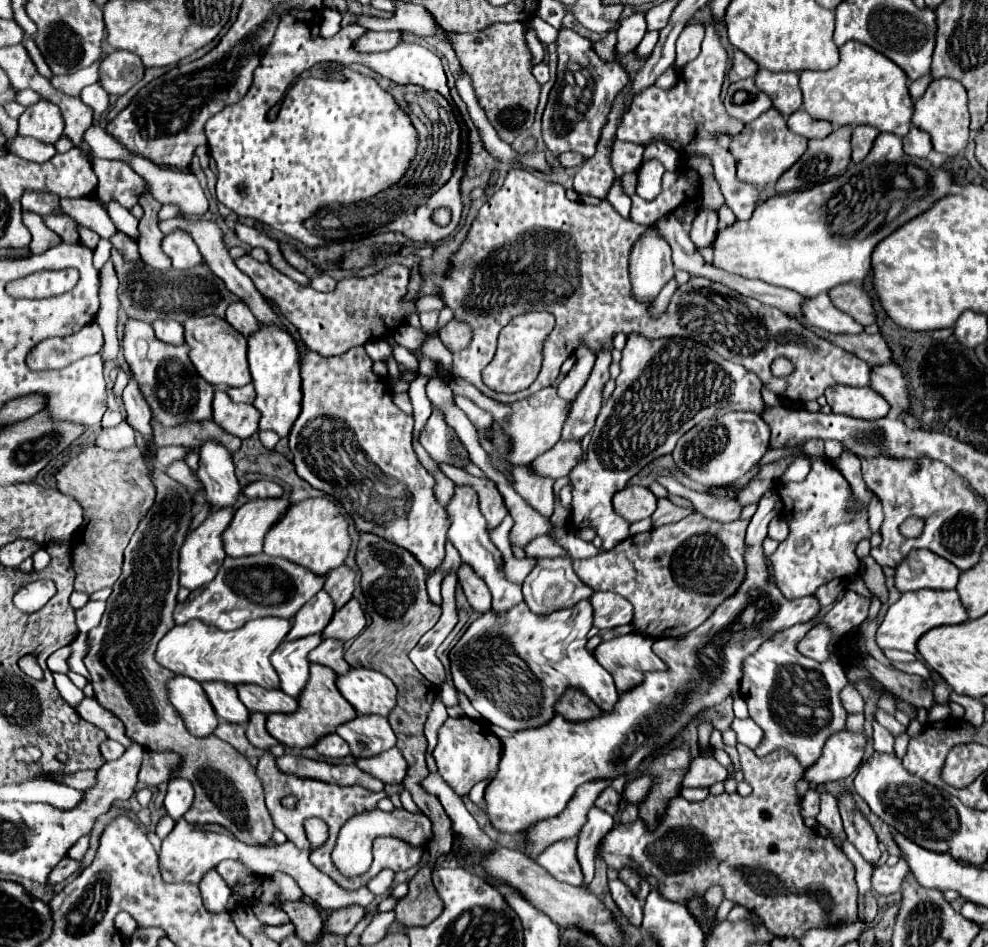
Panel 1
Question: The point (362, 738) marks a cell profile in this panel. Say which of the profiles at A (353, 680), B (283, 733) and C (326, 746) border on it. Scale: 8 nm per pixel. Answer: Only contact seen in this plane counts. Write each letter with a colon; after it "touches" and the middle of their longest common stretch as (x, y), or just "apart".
A: touches (373, 713)
B: touches (344, 722)
C: touches (344, 741)

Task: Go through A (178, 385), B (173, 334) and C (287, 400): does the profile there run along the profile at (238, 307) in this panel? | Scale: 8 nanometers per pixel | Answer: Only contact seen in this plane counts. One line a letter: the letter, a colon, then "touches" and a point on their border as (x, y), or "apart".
A: apart
B: apart
C: touches (255, 331)

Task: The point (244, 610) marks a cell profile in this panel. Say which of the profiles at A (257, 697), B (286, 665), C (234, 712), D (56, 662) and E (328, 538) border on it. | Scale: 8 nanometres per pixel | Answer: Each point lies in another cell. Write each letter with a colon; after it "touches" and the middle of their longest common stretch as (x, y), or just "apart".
A: apart
B: apart
C: apart
D: apart
E: touches (294, 563)

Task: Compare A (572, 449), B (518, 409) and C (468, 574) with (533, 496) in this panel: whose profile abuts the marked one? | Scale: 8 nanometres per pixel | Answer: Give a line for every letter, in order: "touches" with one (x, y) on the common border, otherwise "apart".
A: touches (540, 476)
B: touches (521, 466)
C: apart

